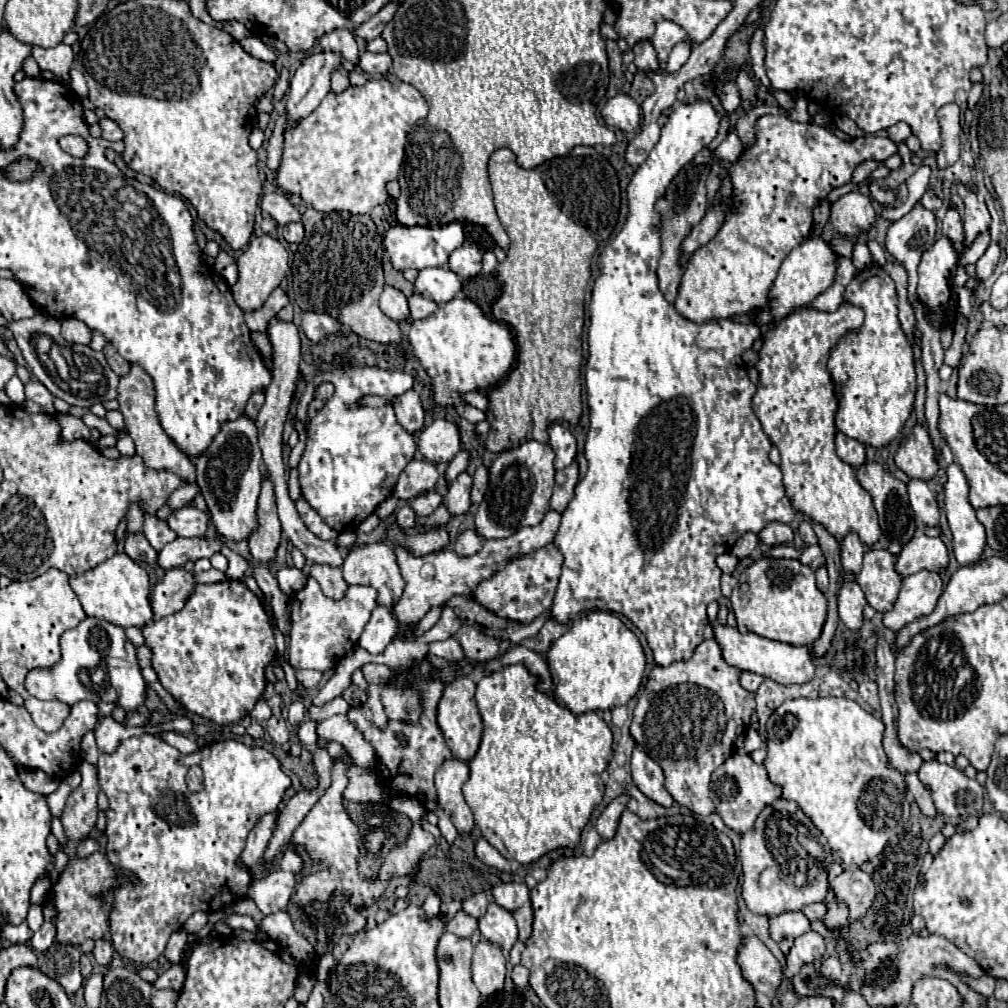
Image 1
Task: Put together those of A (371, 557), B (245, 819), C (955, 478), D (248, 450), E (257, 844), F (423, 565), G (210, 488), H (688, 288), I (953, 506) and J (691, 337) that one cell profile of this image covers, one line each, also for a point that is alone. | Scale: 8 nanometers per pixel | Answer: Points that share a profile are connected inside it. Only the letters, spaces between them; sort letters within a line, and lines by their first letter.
A
B
C I
D G
E
F
H
J

